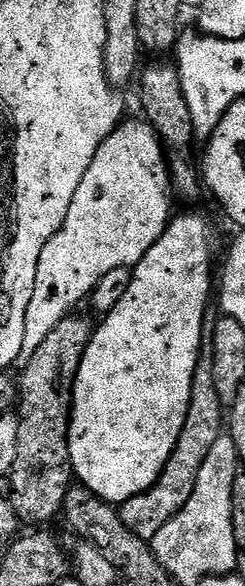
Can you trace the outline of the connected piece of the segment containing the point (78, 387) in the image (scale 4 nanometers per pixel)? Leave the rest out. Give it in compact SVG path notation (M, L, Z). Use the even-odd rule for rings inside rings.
M191 212L188 216L179 216L170 221L167 225L166 232L161 234L161 238L157 238L157 242L153 247L147 251L145 258L140 264L136 264L132 273L131 281L129 282L129 290L125 290L125 298L121 298L121 302L117 302L117 306L113 306L111 312L106 313L102 317L103 325L96 327L91 334L91 341L89 346L85 350L85 358L81 358L81 366L77 370L77 378L75 379L75 389L71 395L71 432L67 437L69 438L69 454L71 455L71 471L74 479L78 481L82 487L90 490L92 496L99 497L100 500L105 500L109 504L116 506L124 504L129 498L133 498L137 494L141 494L145 490L149 490L157 482L157 478L165 470L165 466L169 462L169 458L173 454L173 450L177 446L177 438L181 438L181 426L185 426L185 418L187 417L187 411L189 410L189 402L191 401L191 387L193 386L193 374L195 373L195 367L199 365L199 353L205 344L205 328L203 332L203 319L207 316L207 303L213 300L213 290L211 294L211 224L203 216L198 216L197 213Z

